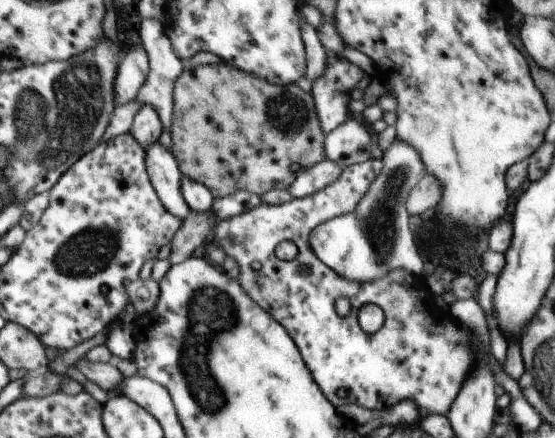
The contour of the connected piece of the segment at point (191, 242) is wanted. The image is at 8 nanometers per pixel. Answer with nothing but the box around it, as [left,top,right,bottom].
[169,210,217,265]

